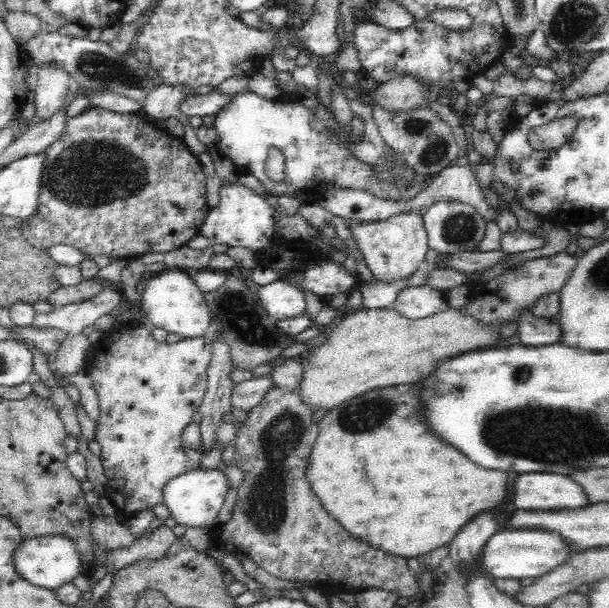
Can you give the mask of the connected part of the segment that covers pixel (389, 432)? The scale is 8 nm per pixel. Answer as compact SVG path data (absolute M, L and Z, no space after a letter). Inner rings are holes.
M413 384L378 387L327 410L318 423L318 436L309 454L308 481L313 494L353 538L365 538L389 554L409 559L447 544L475 514L497 506L507 494L507 472L483 470L459 450L441 442L425 424L419 408L421 388Z

